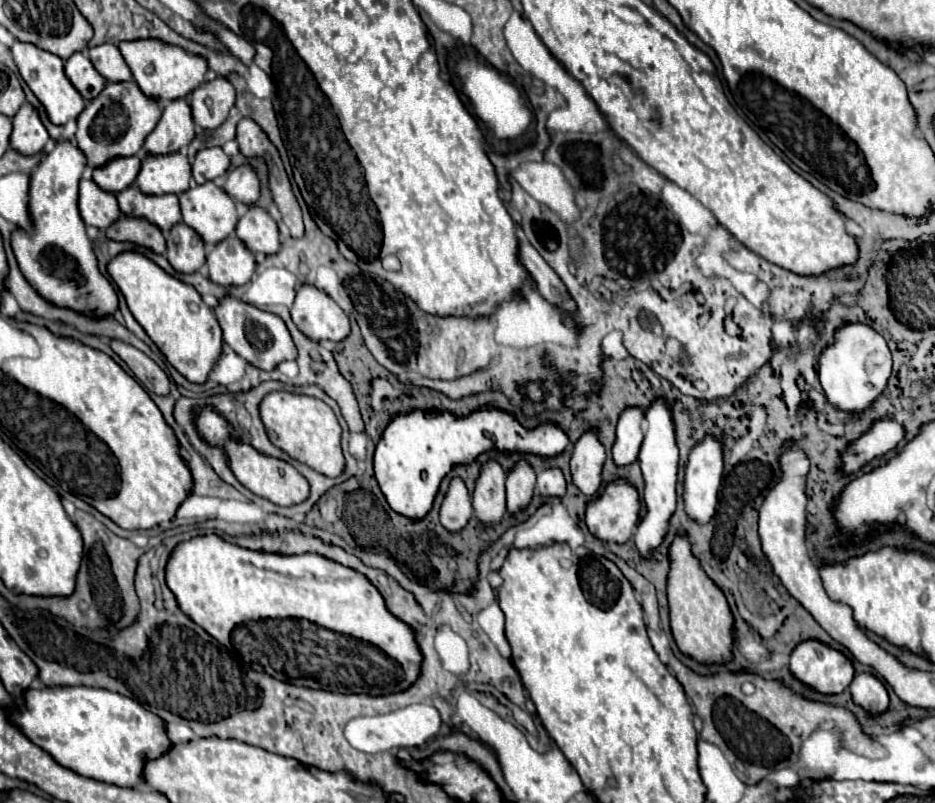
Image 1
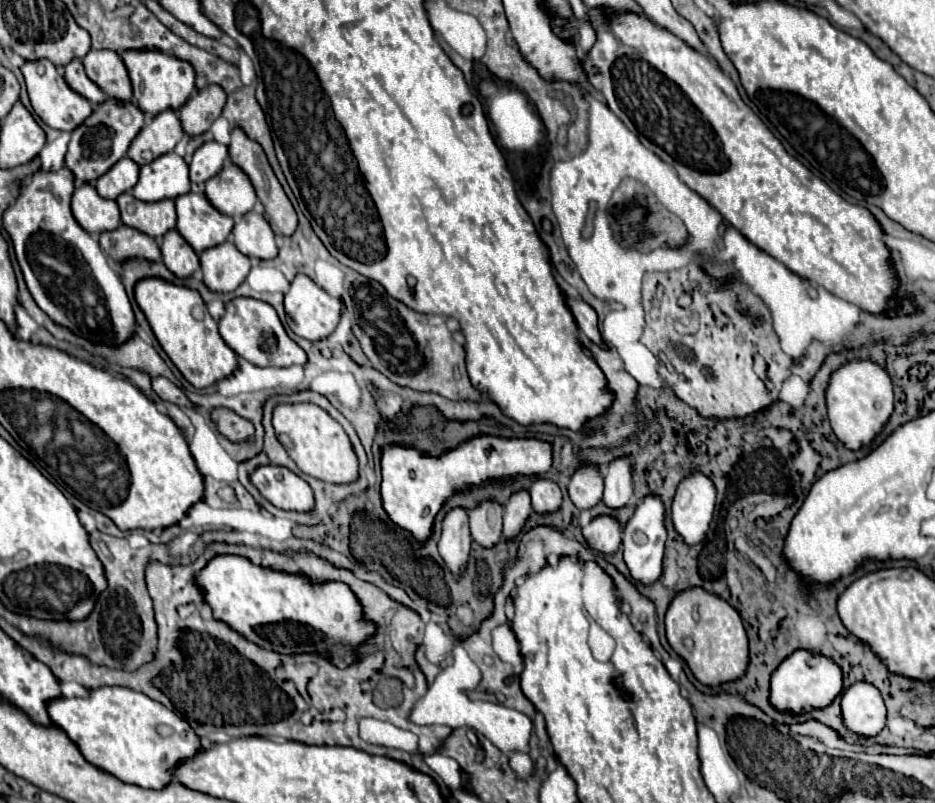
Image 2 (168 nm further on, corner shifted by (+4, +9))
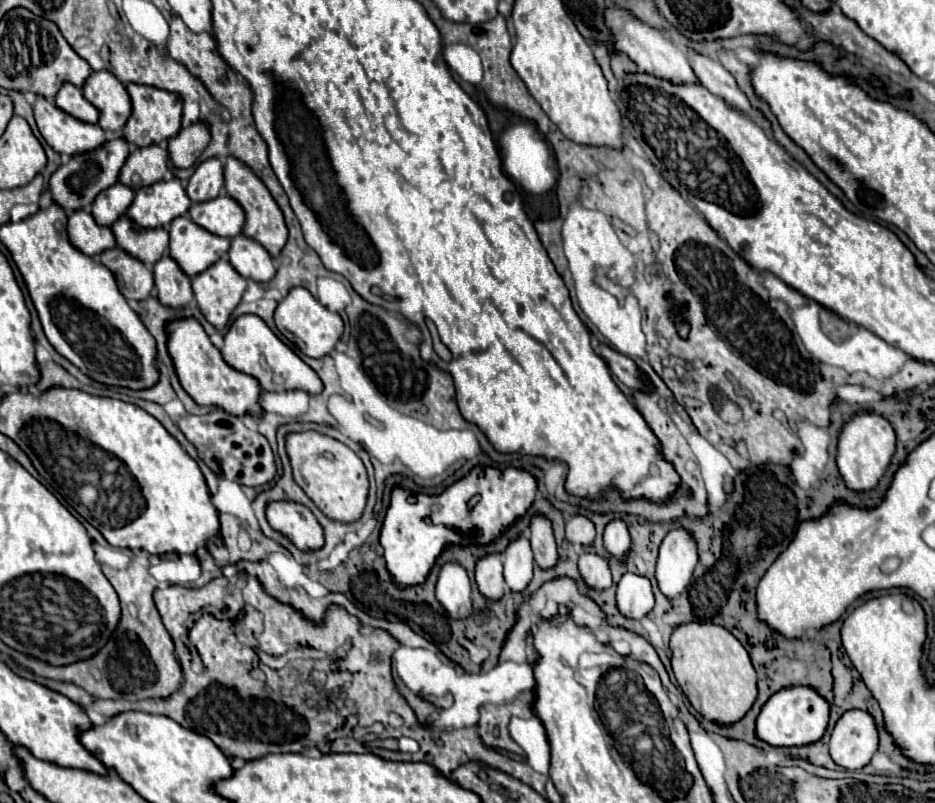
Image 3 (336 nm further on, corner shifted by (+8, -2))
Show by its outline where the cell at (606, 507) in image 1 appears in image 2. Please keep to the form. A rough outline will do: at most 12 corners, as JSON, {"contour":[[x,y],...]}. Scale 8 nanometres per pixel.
{"contour":[[603,515],[583,527],[591,549],[613,555],[621,527]]}

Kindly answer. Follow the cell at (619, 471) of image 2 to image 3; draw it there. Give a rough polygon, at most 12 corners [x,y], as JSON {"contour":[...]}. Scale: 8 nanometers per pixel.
{"contour":[[611,520],[603,540],[623,560],[631,546],[627,522]]}

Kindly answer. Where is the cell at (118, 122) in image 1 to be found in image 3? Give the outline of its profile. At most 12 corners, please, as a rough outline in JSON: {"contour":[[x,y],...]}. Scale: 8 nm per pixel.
{"contour":[[119,136],[73,154],[51,180],[65,212],[93,204],[129,156]]}

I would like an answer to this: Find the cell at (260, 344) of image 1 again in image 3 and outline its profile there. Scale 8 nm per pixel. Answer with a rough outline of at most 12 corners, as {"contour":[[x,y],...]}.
{"contour":[[255,314],[225,334],[223,360],[265,390],[319,394],[319,376]]}

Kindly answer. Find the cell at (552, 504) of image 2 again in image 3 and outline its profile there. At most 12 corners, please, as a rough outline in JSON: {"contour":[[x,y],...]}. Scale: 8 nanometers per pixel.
{"contour":[[541,512],[531,516],[531,548],[535,564],[557,562],[551,520]]}

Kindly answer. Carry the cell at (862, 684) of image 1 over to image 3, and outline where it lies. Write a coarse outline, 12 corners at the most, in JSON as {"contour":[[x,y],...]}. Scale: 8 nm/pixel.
{"contour":[[843,712],[829,740],[831,758],[859,770],[877,748],[875,718]]}

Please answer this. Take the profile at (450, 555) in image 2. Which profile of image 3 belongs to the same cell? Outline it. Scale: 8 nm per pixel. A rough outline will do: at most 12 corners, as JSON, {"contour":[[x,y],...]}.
{"contour":[[445,562],[437,596],[449,616],[471,614],[471,582],[457,562]]}

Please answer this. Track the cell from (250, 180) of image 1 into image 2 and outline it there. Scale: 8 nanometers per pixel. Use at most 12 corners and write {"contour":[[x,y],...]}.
{"contour":[[237,165],[223,167],[203,193],[229,217],[257,203],[251,181]]}

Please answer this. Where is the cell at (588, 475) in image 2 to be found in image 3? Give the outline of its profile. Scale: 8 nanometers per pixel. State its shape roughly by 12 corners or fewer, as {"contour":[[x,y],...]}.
{"contour":[[575,514],[567,520],[565,532],[571,544],[589,546],[595,526],[587,516]]}

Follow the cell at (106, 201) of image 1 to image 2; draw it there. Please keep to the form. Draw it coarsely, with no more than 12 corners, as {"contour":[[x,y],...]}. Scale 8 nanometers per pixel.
{"contour":[[91,183],[75,189],[71,211],[87,233],[121,225],[117,203]]}

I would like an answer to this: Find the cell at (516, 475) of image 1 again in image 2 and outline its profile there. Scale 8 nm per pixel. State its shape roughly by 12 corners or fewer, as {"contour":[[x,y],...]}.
{"contour":[[527,491],[511,495],[503,537],[515,539],[533,513]]}

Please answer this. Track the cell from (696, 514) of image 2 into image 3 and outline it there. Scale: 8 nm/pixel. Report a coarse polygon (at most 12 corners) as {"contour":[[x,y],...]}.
{"contour":[[687,528],[663,538],[657,582],[679,596],[697,564],[697,542]]}

